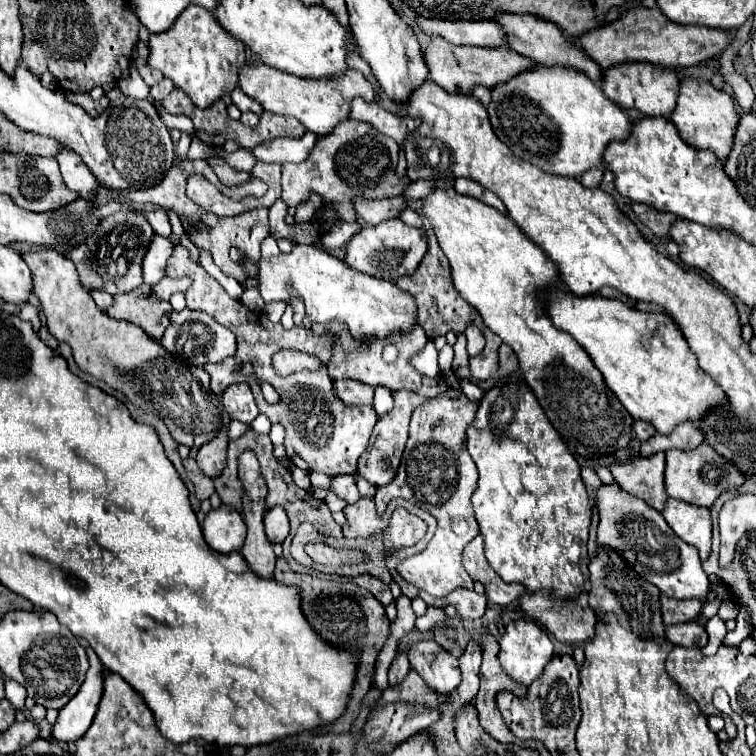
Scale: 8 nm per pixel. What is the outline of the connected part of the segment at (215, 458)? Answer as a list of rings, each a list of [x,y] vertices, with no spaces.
[[[223,426],[221,430],[219,430],[219,434],[211,440],[211,442],[207,442],[207,444],[203,444],[201,448],[199,448],[199,452],[197,452],[197,464],[199,464],[199,468],[207,474],[207,476],[211,476],[211,478],[215,478],[215,476],[219,476],[221,472],[223,472],[223,468],[225,468],[225,460],[227,460],[227,444],[229,444],[229,438],[227,438],[227,426]]]

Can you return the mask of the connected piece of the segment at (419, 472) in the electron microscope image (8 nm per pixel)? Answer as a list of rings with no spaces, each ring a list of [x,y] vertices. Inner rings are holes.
[[[445,390],[413,412],[409,440],[397,470],[397,476],[387,486],[377,488],[375,504],[383,514],[393,498],[403,498],[421,506],[437,520],[437,532],[427,548],[399,566],[399,574],[413,586],[423,588],[431,596],[443,598],[455,588],[473,588],[471,576],[461,566],[461,552],[467,542],[479,534],[479,524],[471,508],[471,496],[477,488],[477,468],[465,450],[465,426],[473,422],[477,402],[467,400],[463,392]]]

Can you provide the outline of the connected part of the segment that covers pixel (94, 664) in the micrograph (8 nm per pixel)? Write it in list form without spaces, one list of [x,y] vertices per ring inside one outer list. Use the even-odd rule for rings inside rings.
[[[91,647],[85,651],[91,662],[87,678],[75,698],[59,710],[59,720],[53,726],[53,736],[63,742],[75,742],[75,738],[81,738],[87,732],[103,696],[103,664]]]

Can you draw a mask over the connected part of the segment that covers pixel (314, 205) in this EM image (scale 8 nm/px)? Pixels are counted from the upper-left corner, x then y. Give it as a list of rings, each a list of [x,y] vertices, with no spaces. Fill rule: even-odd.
[[[313,196],[313,202],[305,204],[303,208],[297,208],[295,212],[295,224],[301,224],[301,222],[309,222],[311,220],[311,214],[321,206],[321,198]]]

